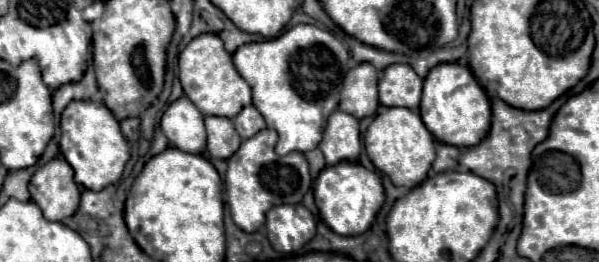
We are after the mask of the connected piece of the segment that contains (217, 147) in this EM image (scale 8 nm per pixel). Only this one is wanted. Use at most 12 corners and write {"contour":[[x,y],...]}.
{"contour":[[205,117],[207,151],[229,159],[241,137],[227,117]]}

